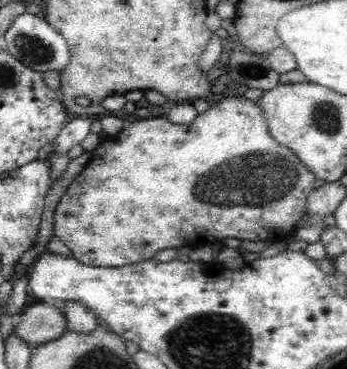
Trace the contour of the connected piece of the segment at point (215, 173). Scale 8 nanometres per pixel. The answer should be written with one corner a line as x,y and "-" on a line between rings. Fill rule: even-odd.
242,96
229,97
213,105
207,112
198,114
189,124
173,124
168,118
141,118
129,127
121,130
113,137
104,137
93,152
85,168
68,186
67,192
61,197
54,213
54,234
67,245
72,256
86,265
102,266
103,268
117,268
137,261
151,259
152,256
164,248
179,248
188,246
200,247
199,244
209,242
217,244
223,239
233,237
241,240
265,240
279,242
289,236
294,226
307,213
306,202
309,193
318,185
317,178
299,162
296,156
289,153
289,149
279,147
267,128
263,113
256,106
256,102
247,101

